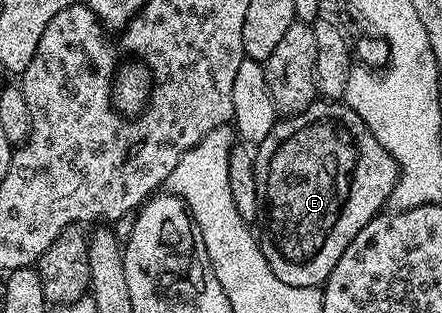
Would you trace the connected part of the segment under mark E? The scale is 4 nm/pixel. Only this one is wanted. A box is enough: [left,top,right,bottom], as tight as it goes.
[254,98,398,288]

